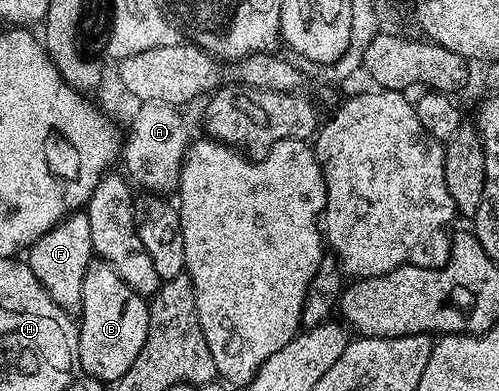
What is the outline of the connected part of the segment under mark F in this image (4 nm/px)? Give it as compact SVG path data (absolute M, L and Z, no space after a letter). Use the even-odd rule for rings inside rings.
M85 210L73 213L66 220L60 220L51 230L47 230L47 234L43 234L43 238L36 240L27 249L27 263L35 278L39 278L39 282L47 290L47 294L51 294L53 301L70 314L81 311L83 274L94 256L91 222L89 213Z

